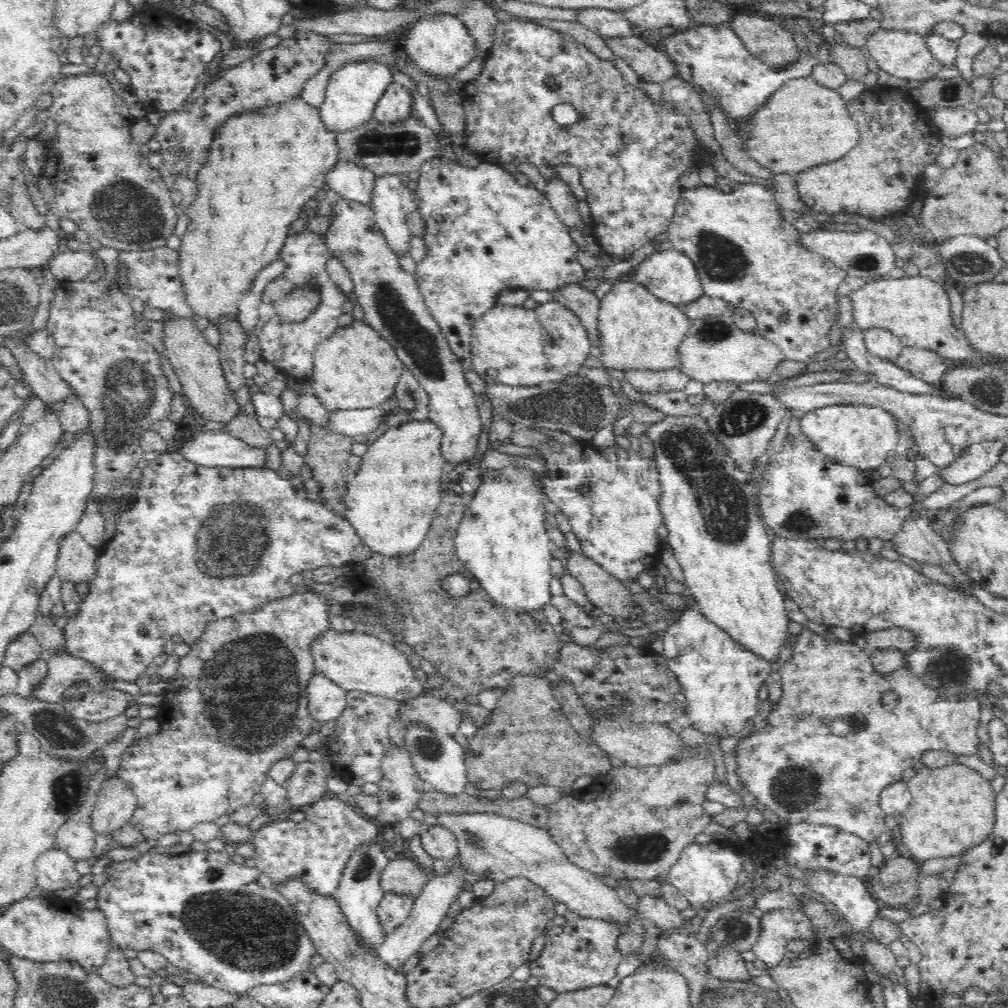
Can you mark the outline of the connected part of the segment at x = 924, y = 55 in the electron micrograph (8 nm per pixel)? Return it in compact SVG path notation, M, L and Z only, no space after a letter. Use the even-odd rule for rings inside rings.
M880 27L867 38L864 51L867 54L867 58L872 58L878 64L880 71L907 81L924 81L928 78L936 77L943 68L930 54L926 43L922 40L922 36L914 32L888 30Z

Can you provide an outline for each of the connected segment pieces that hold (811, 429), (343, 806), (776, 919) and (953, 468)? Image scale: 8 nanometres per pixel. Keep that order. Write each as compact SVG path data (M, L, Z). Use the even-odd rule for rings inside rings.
M836 404L805 412L800 429L814 450L822 453L833 466L850 466L859 471L874 471L888 462L898 442L894 417L879 407L856 404Z
M337 798L322 799L305 806L303 812L302 822L275 819L270 826L263 825L255 832L250 840L255 848L255 867L272 882L279 893L290 882L299 882L314 896L334 898L344 864L350 858L354 846L377 834L378 826L358 816L350 801Z
M777 910L771 913L766 913L762 918L763 931L758 939L758 944L754 945L753 952L758 960L762 960L766 964L766 969L763 972L769 973L777 969L782 963L787 963L790 959L786 958L788 954L788 942L800 938L808 940L814 944L817 940L817 934L813 929L812 919L804 912L792 912L790 910Z
M980 441L966 446L956 460L938 466L934 474L942 484L966 484L988 472L992 466L999 462L1002 442Z

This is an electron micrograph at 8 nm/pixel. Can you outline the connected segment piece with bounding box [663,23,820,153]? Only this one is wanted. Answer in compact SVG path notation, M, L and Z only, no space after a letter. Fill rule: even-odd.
M727 24L696 25L685 32L676 33L664 38L664 46L668 50L668 58L673 62L676 74L684 82L695 87L707 102L710 98L718 110L728 118L734 128L735 140L742 152L748 153L753 142L753 118L764 106L769 98L785 84L786 81L813 77L814 70L820 64L816 49L810 45L799 49L798 54L784 66L772 66L762 61L742 44L736 33Z

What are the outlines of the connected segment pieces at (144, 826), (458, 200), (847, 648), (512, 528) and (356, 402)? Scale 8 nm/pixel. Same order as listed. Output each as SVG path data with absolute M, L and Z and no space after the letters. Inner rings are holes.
M307 591L264 602L262 606L255 607L254 610L238 612L234 616L214 618L206 624L200 638L190 644L191 650L189 653L179 658L177 673L168 681L163 700L157 708L156 717L161 722L160 732L151 737L142 737L135 741L122 754L122 762L120 762L117 778L137 798L137 808L131 820L131 825L141 830L145 838L158 839L164 834L179 835L180 832L190 831L191 828L202 822L216 822L221 816L231 816L240 808L250 806L254 796L262 790L262 786L270 778L270 772L272 772L274 766L278 762L291 761L296 750L306 746L306 738L310 738L311 731L314 731L315 720L313 714L310 713L310 698L307 697L308 681L316 673L314 671L313 644L323 632L330 629L328 620L326 605L314 593Z
M434 158L425 162L421 166L421 175L417 181L414 198L419 204L419 212L424 217L427 226L427 232L423 239L425 246L428 248L429 255L417 264L415 278L420 286L420 291L426 300L426 305L433 310L434 319L438 320L442 333L446 335L449 345L452 347L454 354L458 357L461 365L465 370L473 368L472 360L472 343L473 343L473 326L482 318L482 315L496 305L497 299L503 290L524 290L524 291L554 291L566 285L567 283L581 283L586 279L585 269L578 263L578 243L572 238L570 230L558 218L555 210L550 206L550 201L538 189L528 186L521 186L512 176L510 168L504 168L500 165L482 161L477 167L472 169L456 165L447 158Z
M803 627L802 632L795 636L795 645L791 659L779 670L781 675L781 688L783 695L774 706L774 709L767 716L767 724L750 735L743 743L737 747L737 769L735 773L739 777L743 786L749 788L750 793L755 795L759 803L771 809L778 815L781 822L786 824L796 822L810 822L820 826L828 826L838 829L843 833L848 833L862 839L863 841L874 842L884 834L888 829L885 824L887 815L879 806L880 794L892 784L902 781L903 772L908 768L920 767L921 757L927 751L942 751L955 755L978 755L980 752L980 738L977 737L976 728L980 724L980 704L978 700L969 702L944 702L939 700L938 694L934 689L929 689L928 686L922 684L908 671L904 666L896 670L896 672L881 675L876 672L873 667L870 652L866 652L854 643L843 642L840 639L829 642L820 634L810 631ZM886 693L894 693L896 704L892 708L886 708L883 704L883 696Z
M498 469L493 475L481 475L482 484L474 494L472 502L466 509L459 524L455 541L455 554L459 561L472 572L473 580L478 581L494 604L506 609L514 616L526 616L534 612L543 612L545 606L551 604L552 580L551 560L553 546L547 535L542 493L534 478L538 473L531 469Z
M358 315L354 324L348 328L340 328L324 343L315 348L313 355L313 372L310 384L313 394L323 405L327 413L345 413L348 410L366 410L378 408L395 395L396 385L405 369L403 362L388 343L376 330L370 329Z

